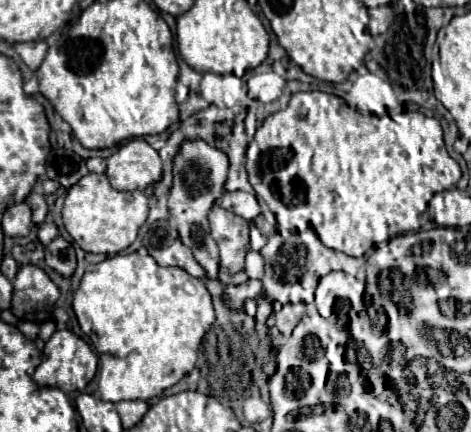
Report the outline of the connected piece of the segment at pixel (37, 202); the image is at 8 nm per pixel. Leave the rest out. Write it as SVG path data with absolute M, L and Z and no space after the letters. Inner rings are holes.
M32 191L32 193L26 197L26 203L28 203L28 205L30 205L30 209L32 209L32 221L34 221L36 225L44 223L46 215L48 215L48 205L46 205L44 195L40 195L40 193Z

